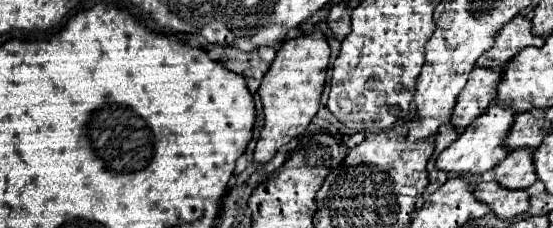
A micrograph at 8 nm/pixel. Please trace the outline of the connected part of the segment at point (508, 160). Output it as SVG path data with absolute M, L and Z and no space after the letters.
M529 149L511 151L501 163L495 167L497 183L507 189L527 189L537 181L533 153Z

